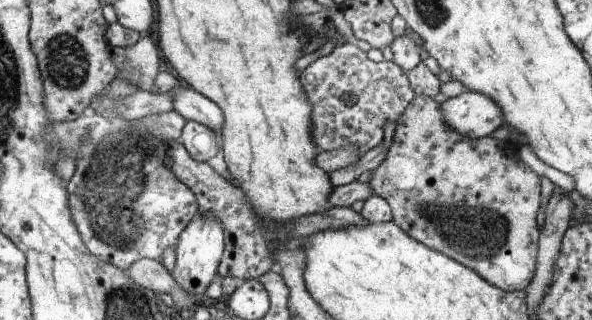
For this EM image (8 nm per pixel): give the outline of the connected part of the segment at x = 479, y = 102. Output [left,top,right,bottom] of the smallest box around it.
[443,90,504,139]

